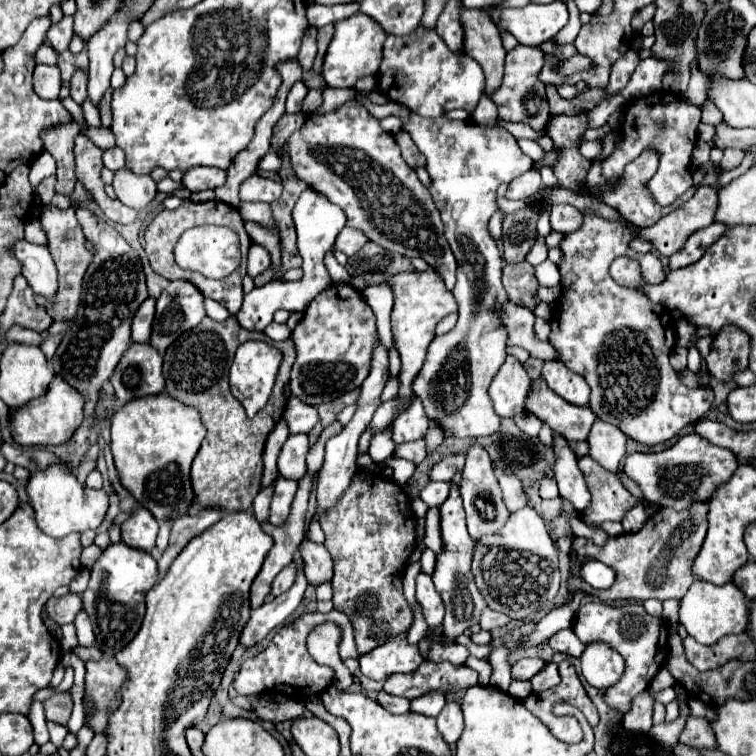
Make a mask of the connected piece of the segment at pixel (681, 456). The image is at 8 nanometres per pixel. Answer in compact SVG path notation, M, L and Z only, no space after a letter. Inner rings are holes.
M689 433L679 437L679 441L659 453L631 453L625 459L625 473L635 479L645 495L645 501L655 501L661 507L671 507L677 511L683 511L691 507L695 501L709 501L713 489L725 481L731 479L735 469L739 467L739 461L733 451L725 447L715 447L713 443L707 443L703 437ZM693 471L693 485L679 483L679 475Z

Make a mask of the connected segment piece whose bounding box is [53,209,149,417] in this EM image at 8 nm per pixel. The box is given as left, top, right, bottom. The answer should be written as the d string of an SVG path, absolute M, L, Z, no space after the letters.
M79 209L77 219L87 241L95 247L95 255L83 277L83 293L77 317L57 347L53 367L59 377L63 377L85 397L83 413L85 417L91 417L103 383L111 377L119 357L133 343L131 323L139 305L149 297L149 293L139 253L111 225L99 221L91 211Z

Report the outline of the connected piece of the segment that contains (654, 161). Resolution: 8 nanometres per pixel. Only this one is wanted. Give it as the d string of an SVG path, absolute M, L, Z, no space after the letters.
M643 151L637 159L633 159L633 161L623 169L623 175L621 175L615 183L609 183L609 181L603 177L603 167L601 167L601 165L603 165L603 159L595 159L595 161L593 161L585 185L587 185L589 189L599 187L601 191L605 191L605 193L599 195L599 197L603 199L603 203L619 209L619 213L621 213L625 219L629 219L631 223L635 223L635 225L639 225L639 227L649 227L649 223L657 223L661 217L665 217L667 213L674 211L675 207L687 203L687 201L693 197L695 189L697 189L697 187L691 187L691 189L689 189L683 197L679 197L673 205L661 207L661 205L651 197L651 191L647 189L647 181L652 178L659 165L659 155L657 155L657 153Z

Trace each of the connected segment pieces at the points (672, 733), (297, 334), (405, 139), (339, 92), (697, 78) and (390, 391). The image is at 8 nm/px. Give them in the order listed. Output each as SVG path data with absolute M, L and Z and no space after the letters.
M681 705L679 719L673 721L673 723L661 723L661 725L651 727L651 737L655 737L655 741L659 741L663 745L675 747L679 743L679 733L683 731L683 725L685 725L687 715L689 715L689 707L687 705Z
M331 283L323 293L319 293L309 307L303 311L301 321L297 323L297 327L291 333L293 345L295 345L295 363L291 367L291 391L297 399L301 399L307 405L321 405L327 401L333 401L337 397L341 397L347 391L359 389L359 385L365 381L367 373L369 373L373 345L377 339L376 318L367 305L367 301L363 299L361 293L357 293L357 289L349 283Z
M397 133L395 135L395 141L397 141L397 145L401 147L401 155L403 155L403 159L407 161L407 165L411 167L411 169L417 169L417 167L425 167L425 157L423 157L423 153L417 149L417 145L409 139L409 133Z
M325 87L325 89L323 89L323 103L321 103L321 107L315 111L315 115L329 113L329 111L337 109L339 105L351 101L353 95L355 95L353 89L331 89L331 87Z
M695 60L691 63L691 77L688 89L681 96L681 99L696 106L701 106L707 100L706 79L699 71Z
M395 375L395 377L391 377L391 379L387 381L387 385L385 385L383 393L381 393L381 401L393 399L393 397L397 395L397 391L399 391L399 375Z

